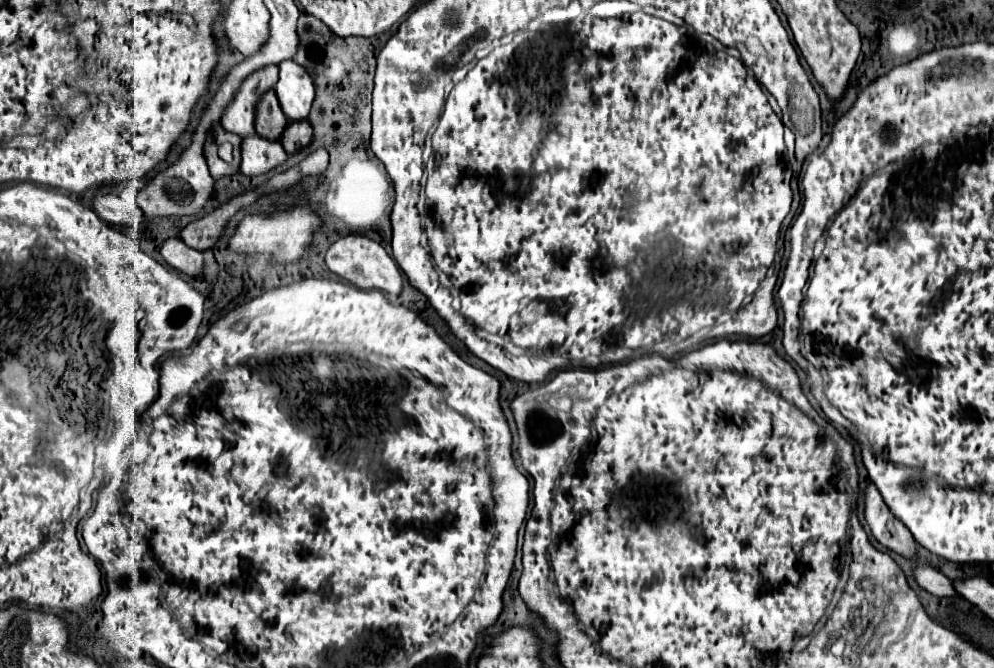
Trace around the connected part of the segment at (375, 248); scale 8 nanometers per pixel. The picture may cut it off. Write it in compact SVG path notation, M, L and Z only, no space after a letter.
M347 235L347 237L337 239L329 247L329 251L325 255L325 263L335 275L347 279L349 283L353 283L361 289L379 287L381 291L385 291L391 297L399 297L401 291L403 291L403 277L401 277L401 271L399 271L397 263L387 255L387 251L379 243L375 243L367 237Z

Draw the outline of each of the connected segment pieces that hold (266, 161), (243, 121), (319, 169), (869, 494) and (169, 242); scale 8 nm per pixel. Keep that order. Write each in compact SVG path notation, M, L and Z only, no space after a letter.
M261 135L243 137L241 141L241 173L247 177L261 175L275 165L283 163L287 153L283 151L281 143L265 139Z
M267 65L255 73L251 73L241 87L237 89L231 103L225 107L221 125L227 131L237 135L249 135L253 131L253 103L257 103L257 95L265 91L265 87L275 87L277 83L277 67Z
M317 149L313 153L309 153L301 163L299 163L299 169L301 169L301 175L321 175L325 169L327 169L327 163L329 163L329 153L327 149Z
M873 483L865 487L865 521L881 545L907 557L915 555L915 539L911 531L889 511Z
M167 237L161 245L163 259L177 271L183 271L187 275L199 275L203 267L203 255L185 243L181 243L179 237Z

